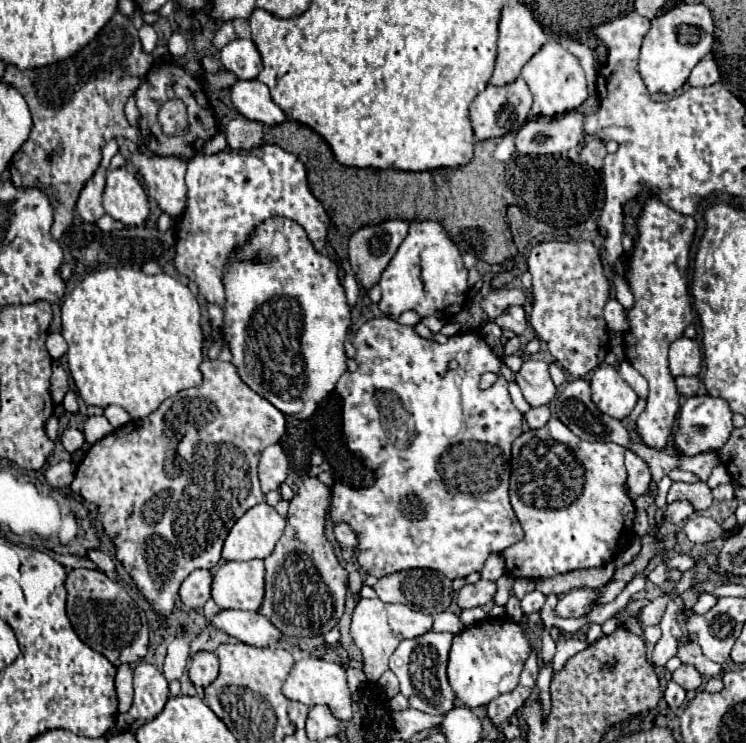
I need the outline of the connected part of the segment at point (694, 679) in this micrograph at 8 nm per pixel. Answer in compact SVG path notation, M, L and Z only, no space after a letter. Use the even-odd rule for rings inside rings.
M682 664L678 670L672 672L672 680L682 686L684 690L696 690L702 684L702 676L698 674L698 670L694 666L686 666Z

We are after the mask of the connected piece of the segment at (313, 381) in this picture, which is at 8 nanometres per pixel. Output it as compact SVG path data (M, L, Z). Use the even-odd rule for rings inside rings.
M270 218L266 220L264 224L260 224L252 238L248 240L248 244L240 250L236 250L232 254L232 262L226 266L224 270L224 288L226 288L226 306L224 306L224 340L226 344L230 346L232 350L232 364L238 368L238 374L240 378L256 392L260 394L262 398L266 398L270 404L274 404L280 412L284 414L290 414L294 418L308 418L314 414L318 402L328 396L334 388L336 388L336 382L338 378L346 372L346 354L344 354L344 340L346 340L346 334L348 334L348 326L350 326L350 306L346 304L346 296L344 296L344 288L340 284L340 278L338 278L338 266L318 254L314 248L312 248L312 242L308 240L308 234L304 232L304 228L292 220L286 220L286 218Z

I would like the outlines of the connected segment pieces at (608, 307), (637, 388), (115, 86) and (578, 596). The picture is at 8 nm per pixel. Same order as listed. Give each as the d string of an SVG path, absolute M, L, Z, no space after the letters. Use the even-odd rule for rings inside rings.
M610 298L604 304L604 320L612 332L626 332L628 330L628 320L626 320L624 308L616 298Z
M623 361L619 365L621 377L633 388L639 398L647 399L648 383L645 378L628 362Z
M116 12L108 20L108 24L100 30L100 34L84 50L80 50L76 56L72 56L68 60L62 60L54 66L24 70L24 72L18 70L16 66L6 66L6 74L4 74L2 80L6 84L14 86L24 96L24 100L30 106L32 120L34 120L30 138L22 144L22 148L14 154L14 158L10 162L12 184L14 186L24 186L24 188L40 186L48 192L50 202L52 202L52 210L54 210L54 224L52 224L52 230L50 230L54 240L58 240L62 236L62 232L70 226L78 194L84 188L86 180L100 166L102 146L108 140L117 138L128 139L136 145L142 143L139 128L130 126L126 116L124 116L124 104L134 94L134 90L140 86L140 82L144 80L144 76L150 70L152 62L154 62L154 56L142 50L138 30L134 28L134 22L126 14ZM124 66L130 66L130 72L132 72L130 78L122 78Z
M580 588L580 590L572 590L568 594L564 594L556 608L554 614L560 618L580 618L580 616L588 616L592 602L596 600L598 592L588 590L588 588Z

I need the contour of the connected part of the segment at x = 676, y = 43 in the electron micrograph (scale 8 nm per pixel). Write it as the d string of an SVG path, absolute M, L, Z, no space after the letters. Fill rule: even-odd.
M676 4L664 14L650 20L650 30L640 48L640 76L646 88L662 94L674 94L684 86L692 68L712 50L714 22L704 4Z

